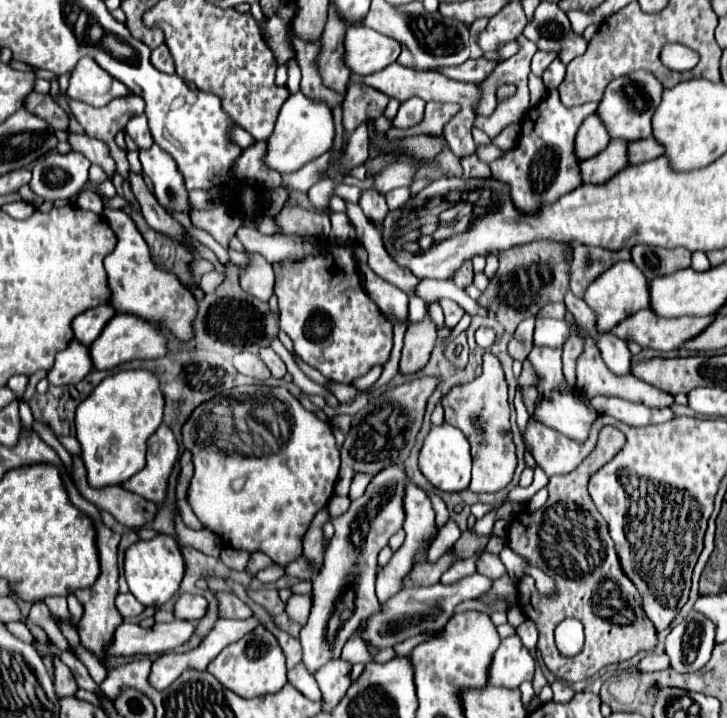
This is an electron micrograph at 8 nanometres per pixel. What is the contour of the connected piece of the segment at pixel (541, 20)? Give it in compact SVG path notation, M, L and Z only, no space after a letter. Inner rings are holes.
M542 2L522 34L530 38L538 50L556 50L564 64L584 54L588 46L584 36L572 32L568 16L554 2Z

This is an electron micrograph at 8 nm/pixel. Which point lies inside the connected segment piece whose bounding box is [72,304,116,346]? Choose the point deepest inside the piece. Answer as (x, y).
(87, 327)

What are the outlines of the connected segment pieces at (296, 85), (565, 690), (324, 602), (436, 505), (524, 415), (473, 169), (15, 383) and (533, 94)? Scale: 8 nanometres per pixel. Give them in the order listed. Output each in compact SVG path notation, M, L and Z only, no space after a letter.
M296 57L289 60L287 63L288 67L288 79L286 82L287 88L289 88L289 92L296 93L300 90L300 81L301 81L301 71L297 64Z
M554 682L554 702L568 702L574 696L574 690L562 682Z
M388 466L372 476L364 496L354 500L342 516L330 518L336 532L326 550L324 568L312 580L312 610L300 632L300 642L304 648L302 662L312 672L330 660L340 658L342 646L356 632L360 622L380 610L380 602L374 592L378 572L376 558L388 544L390 536L404 524L404 486L408 486L404 468Z
M426 492L426 494L430 497L432 506L436 515L436 525L438 529L441 529L449 520L449 512L446 504L440 498L440 496L436 495L433 492Z
M518 385L518 387L517 387L516 395L514 398L514 406L516 408L516 414L517 414L517 419L516 419L517 425L519 427L520 431L523 431L523 430L525 430L525 428L528 424L530 415L528 414L528 412L526 410L526 406L523 402L520 385Z
M476 152L472 156L460 158L460 162L462 162L462 168L464 168L464 178L490 178L488 164L482 162Z
M12 376L10 382L8 382L8 388L10 388L18 398L22 398L26 384L28 384L28 378L26 378L26 376Z
M532 73L528 77L528 88L530 94L530 107L536 106L547 96L547 89L544 86L541 77L537 77Z

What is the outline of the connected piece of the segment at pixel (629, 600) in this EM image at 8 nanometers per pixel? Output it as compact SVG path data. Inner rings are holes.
M606 426L598 434L596 448L568 474L552 476L548 482L550 498L536 512L520 512L508 524L508 548L528 560L530 566L542 568L556 580L556 596L544 598L534 590L532 578L524 576L518 586L518 606L538 628L538 650L546 668L568 684L594 676L608 664L624 662L642 650L658 644L656 628L642 610L642 598L634 584L620 568L614 542L606 522L588 494L588 478L604 466L612 454L624 446L626 438L618 428ZM564 618L576 618L584 624L584 648L572 658L564 658L554 644L554 628Z

